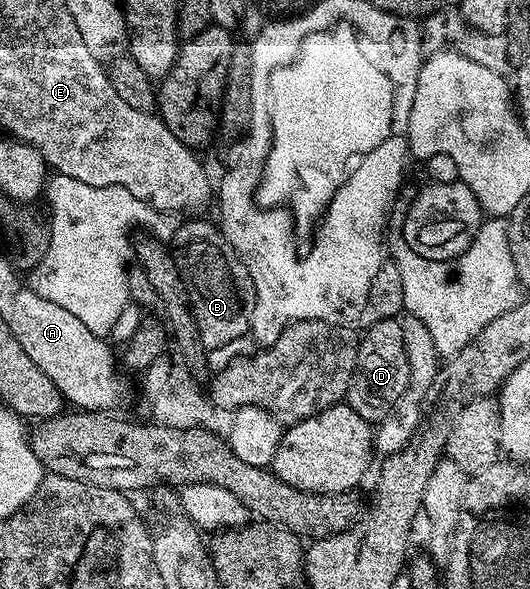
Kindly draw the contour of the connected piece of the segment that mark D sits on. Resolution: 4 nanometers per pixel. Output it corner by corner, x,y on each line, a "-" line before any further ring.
400,318
379,321
375,325
364,328
357,345
357,364
355,373
351,377
347,402
359,417
363,417
370,425
376,425
386,419
393,411
393,406
403,397
409,384
409,366
407,365
407,349
403,345
403,329

